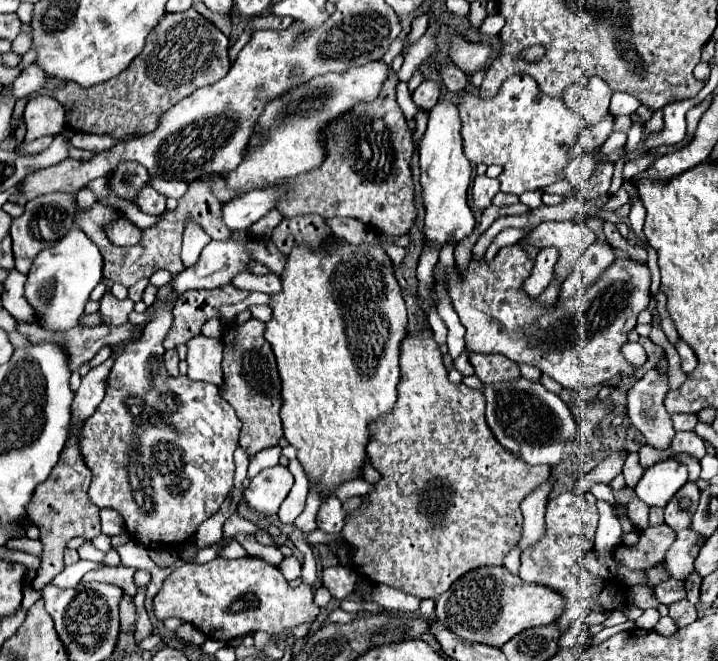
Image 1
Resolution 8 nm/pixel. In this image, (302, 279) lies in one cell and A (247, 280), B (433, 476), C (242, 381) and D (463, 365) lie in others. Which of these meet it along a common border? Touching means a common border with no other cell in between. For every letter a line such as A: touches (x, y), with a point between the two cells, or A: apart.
A: touches (281, 287)
B: touches (395, 401)
C: touches (279, 377)
D: apart

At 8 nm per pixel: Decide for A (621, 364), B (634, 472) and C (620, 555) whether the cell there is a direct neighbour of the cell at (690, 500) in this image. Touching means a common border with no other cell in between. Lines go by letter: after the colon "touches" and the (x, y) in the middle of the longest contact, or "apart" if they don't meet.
A: apart
B: apart
C: touches (669, 526)

